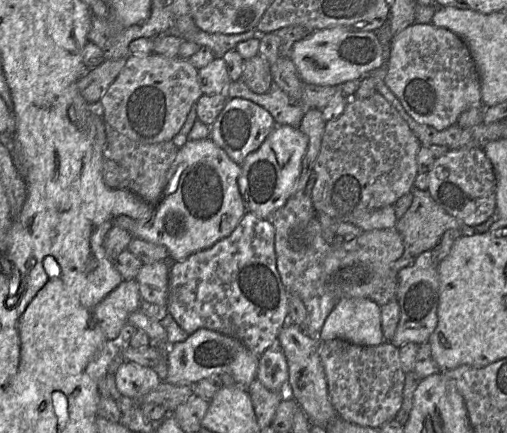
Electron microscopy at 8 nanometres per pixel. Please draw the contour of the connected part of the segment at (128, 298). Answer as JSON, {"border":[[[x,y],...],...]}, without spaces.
{"border":[[[123,280],[97,304],[94,313],[104,335],[117,345],[122,327],[128,322],[129,315],[138,309],[143,309],[143,301],[137,281]]]}

